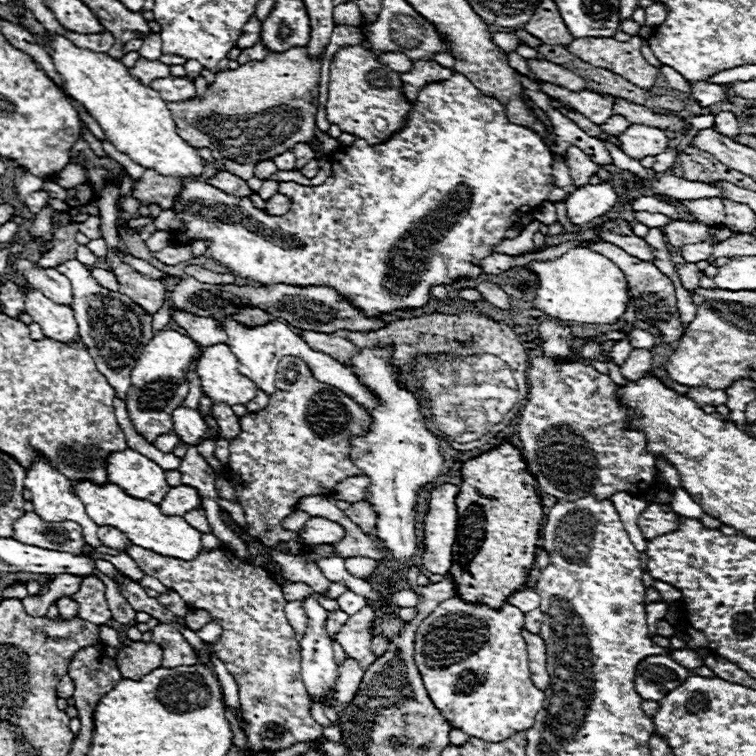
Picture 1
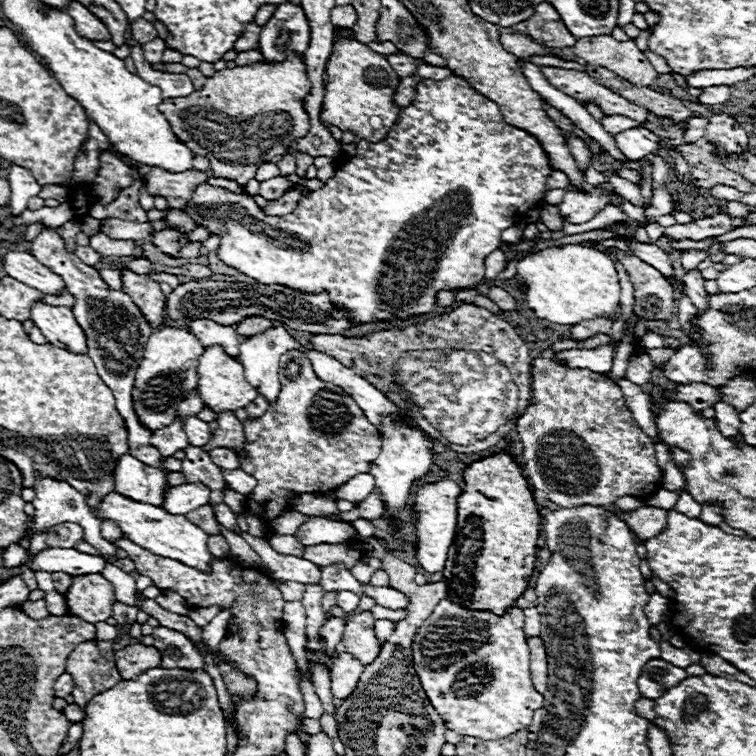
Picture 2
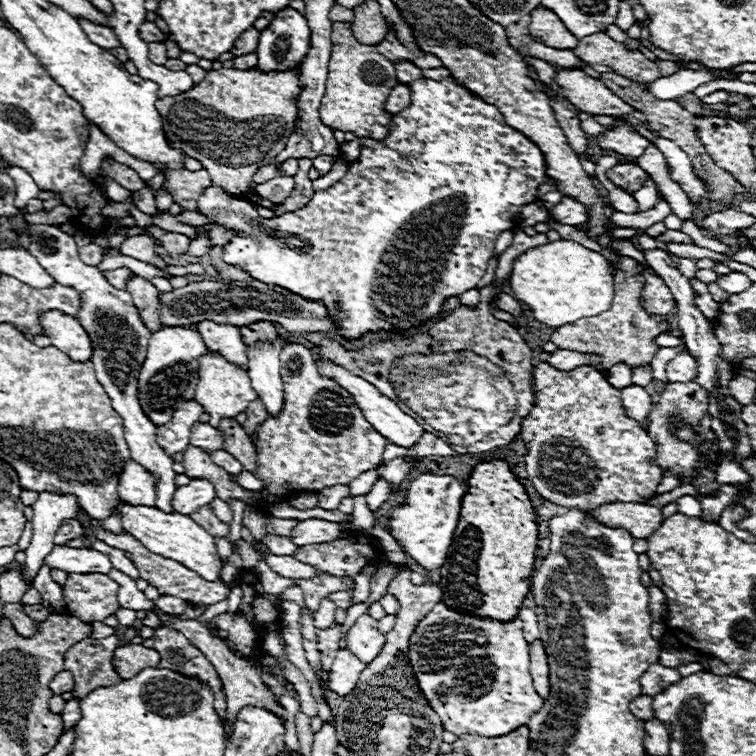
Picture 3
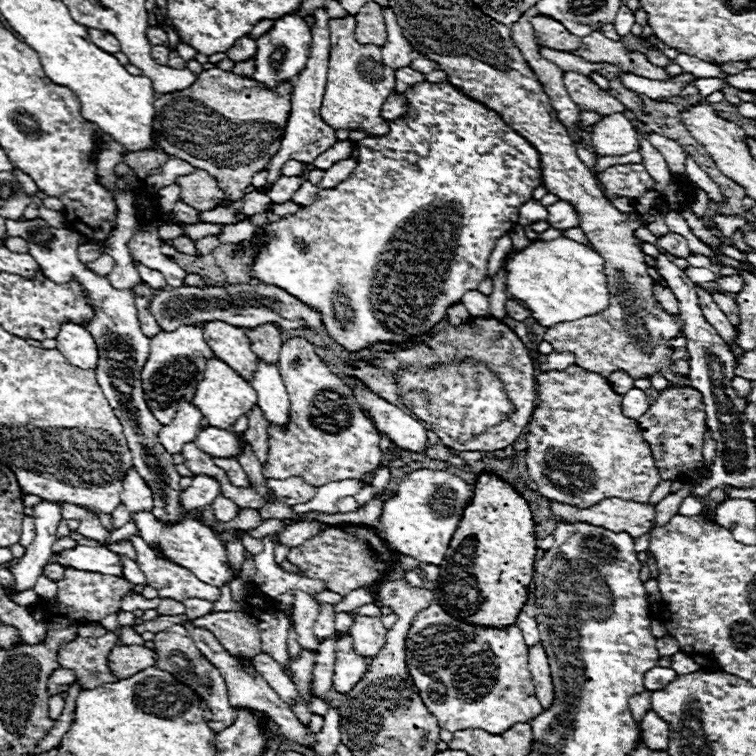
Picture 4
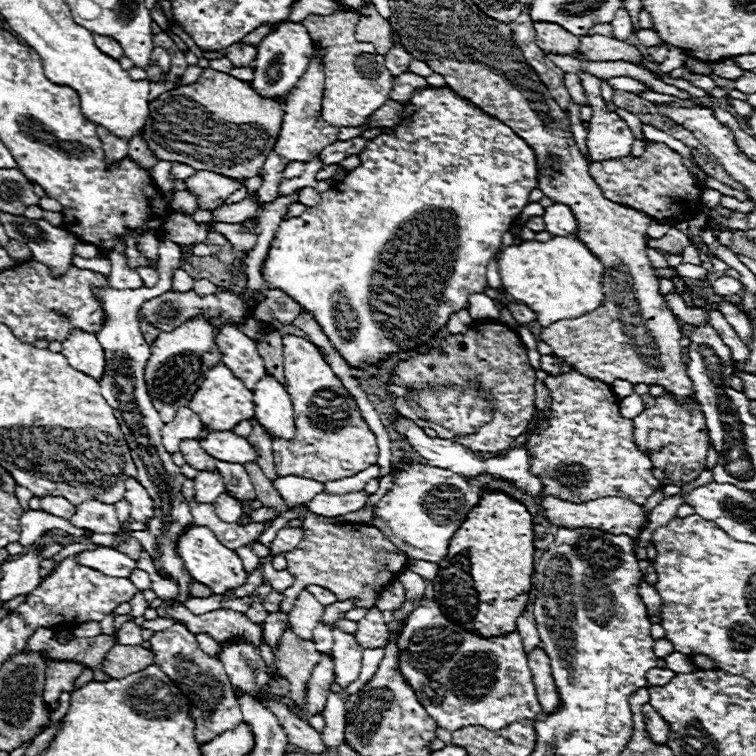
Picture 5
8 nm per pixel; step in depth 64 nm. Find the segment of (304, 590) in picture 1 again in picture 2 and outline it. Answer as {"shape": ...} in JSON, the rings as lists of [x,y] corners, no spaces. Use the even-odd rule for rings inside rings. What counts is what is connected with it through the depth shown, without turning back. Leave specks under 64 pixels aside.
{"shape":[[[282,582],[280,584],[280,592],[286,600],[302,600],[304,596],[304,584],[296,584],[296,582]]]}

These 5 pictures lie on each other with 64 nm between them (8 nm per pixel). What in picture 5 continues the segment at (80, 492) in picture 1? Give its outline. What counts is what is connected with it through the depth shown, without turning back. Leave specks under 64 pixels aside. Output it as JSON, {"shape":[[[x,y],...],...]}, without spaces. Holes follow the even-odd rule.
{"shape":[[[192,524],[190,528],[184,530],[184,534],[178,538],[176,542],[176,554],[182,558],[184,562],[184,568],[192,574],[192,578],[196,578],[198,582],[214,588],[216,594],[222,594],[226,590],[232,590],[232,588],[238,588],[246,582],[246,572],[244,572],[244,566],[242,566],[242,560],[226,546],[222,546],[218,542],[218,538],[214,536],[214,532],[206,526],[198,526],[198,524]]]}

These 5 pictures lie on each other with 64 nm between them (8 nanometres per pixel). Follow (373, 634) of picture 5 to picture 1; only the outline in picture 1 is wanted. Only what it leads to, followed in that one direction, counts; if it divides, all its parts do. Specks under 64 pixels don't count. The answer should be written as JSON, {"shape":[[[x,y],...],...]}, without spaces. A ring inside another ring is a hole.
{"shape":[[[372,606],[362,608],[360,612],[348,618],[348,622],[340,628],[340,632],[334,638],[334,642],[338,642],[344,648],[346,658],[354,658],[362,670],[374,664],[374,654],[370,650],[372,636],[368,632],[372,616],[374,616]]]}

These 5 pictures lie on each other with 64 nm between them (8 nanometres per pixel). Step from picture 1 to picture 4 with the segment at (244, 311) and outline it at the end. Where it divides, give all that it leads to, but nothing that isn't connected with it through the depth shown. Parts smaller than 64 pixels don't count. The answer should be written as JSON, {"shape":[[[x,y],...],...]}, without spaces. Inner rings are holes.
{"shape":[[[274,324],[246,328],[244,332],[250,340],[250,348],[254,348],[254,354],[258,354],[262,360],[270,360],[270,364],[278,364],[282,336]]]}

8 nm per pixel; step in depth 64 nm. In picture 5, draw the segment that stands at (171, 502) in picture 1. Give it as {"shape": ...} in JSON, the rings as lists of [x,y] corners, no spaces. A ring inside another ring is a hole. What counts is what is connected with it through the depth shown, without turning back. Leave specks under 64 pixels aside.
{"shape":[[[198,472],[194,478],[194,500],[200,504],[212,504],[224,492],[226,488],[220,472]]]}

